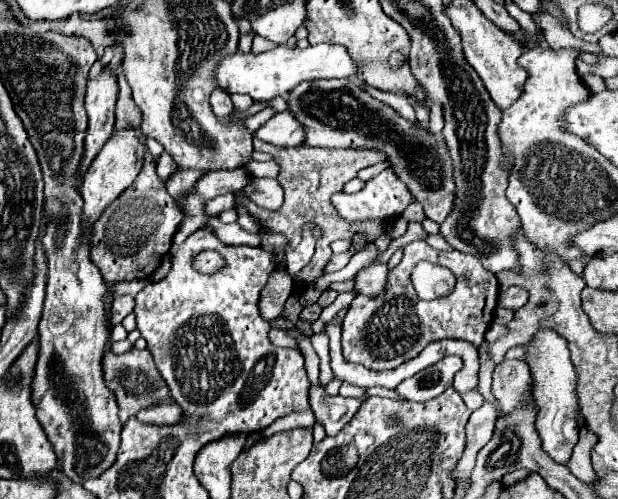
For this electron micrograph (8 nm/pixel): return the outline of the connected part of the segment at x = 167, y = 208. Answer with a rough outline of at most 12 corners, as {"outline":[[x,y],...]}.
{"outline":[[150,152],[96,220],[104,282],[154,274],[182,222]]}

